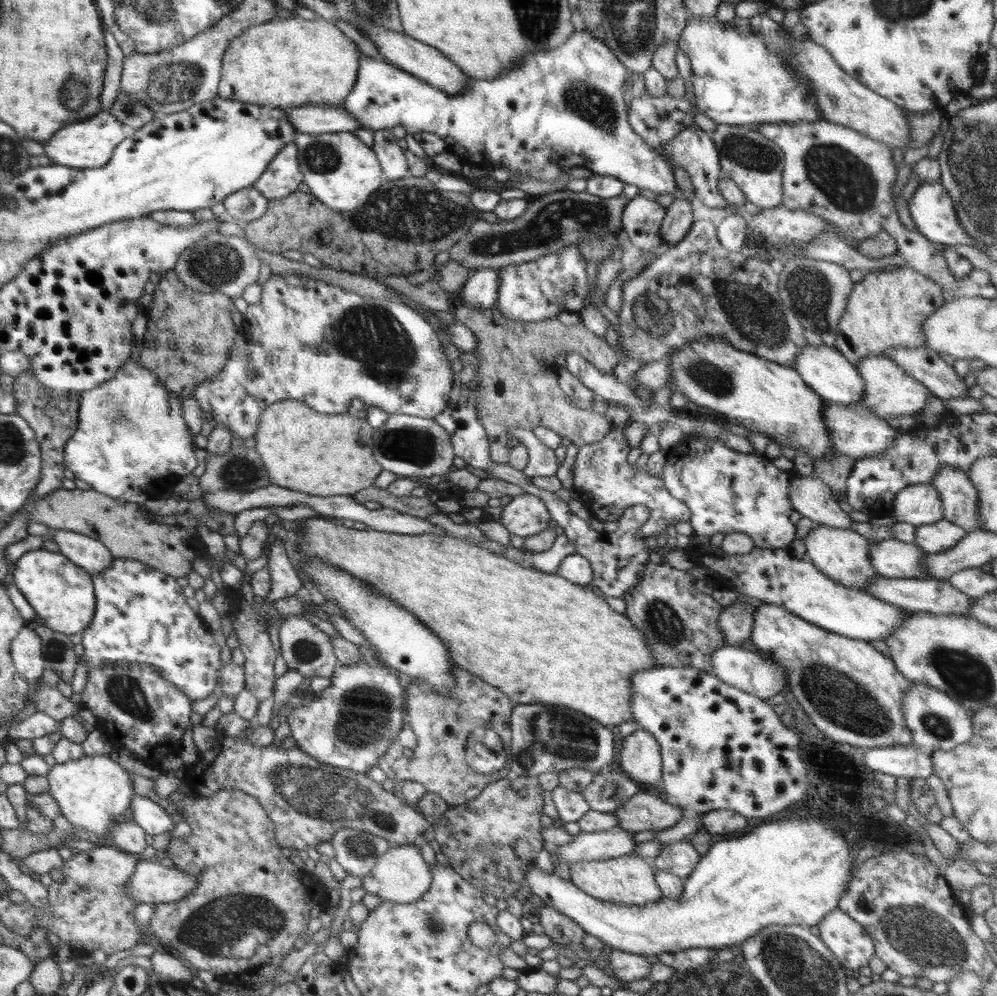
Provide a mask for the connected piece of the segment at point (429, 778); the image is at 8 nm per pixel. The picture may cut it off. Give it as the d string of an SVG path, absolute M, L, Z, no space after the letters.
M454 668L454 690L448 696L434 694L426 684L414 681L406 692L406 724L416 735L417 745L412 758L398 758L390 764L395 778L399 781L414 781L423 784L428 792L438 794L450 806L476 798L485 786L506 778L508 763L496 774L479 774L472 771L466 761L467 736L478 727L490 727L502 739L506 748L511 746L511 712L514 704L498 688L483 682L478 676Z

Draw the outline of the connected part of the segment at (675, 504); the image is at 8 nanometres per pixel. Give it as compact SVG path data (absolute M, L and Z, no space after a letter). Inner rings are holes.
M610 427L606 436L598 442L584 444L579 448L572 471L572 486L584 496L586 508L591 513L592 519L599 522L618 522L622 512L634 505L644 505L648 512L648 520L640 527L642 536L656 535L663 539L668 524L678 524L691 517L690 510L682 500L674 498L665 489L660 476L640 469L627 463L630 451L624 427Z

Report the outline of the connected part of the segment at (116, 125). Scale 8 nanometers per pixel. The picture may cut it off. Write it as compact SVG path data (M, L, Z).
M102 110L84 121L76 121L60 130L54 137L43 143L44 155L55 164L73 168L98 169L109 164L117 147L129 137L124 123L114 115Z

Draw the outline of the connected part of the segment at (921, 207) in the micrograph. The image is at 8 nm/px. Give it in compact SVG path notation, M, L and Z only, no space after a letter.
M939 182L920 184L908 204L917 230L933 243L967 244L977 248L977 242L958 223L954 203Z

